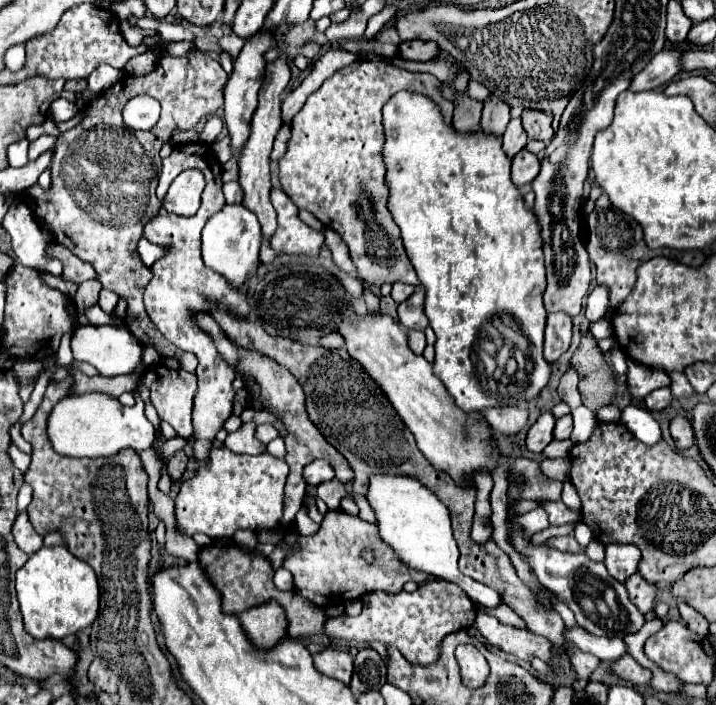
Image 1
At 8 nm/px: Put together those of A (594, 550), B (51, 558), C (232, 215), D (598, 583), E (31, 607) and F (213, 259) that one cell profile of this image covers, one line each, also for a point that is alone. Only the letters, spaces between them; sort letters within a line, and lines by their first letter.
A
B E
C F
D

